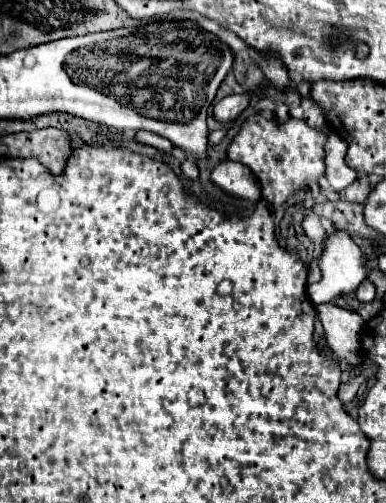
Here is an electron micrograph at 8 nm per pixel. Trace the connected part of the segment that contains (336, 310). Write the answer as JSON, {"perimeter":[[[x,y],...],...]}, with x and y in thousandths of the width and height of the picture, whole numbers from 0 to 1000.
{"perimeter":[[[870,602],[824,606],[824,630],[839,646],[839,670],[870,714],[922,730],[933,726],[933,670],[943,634],[902,614],[876,610]]]}

